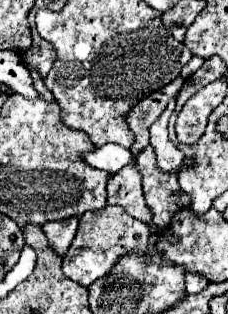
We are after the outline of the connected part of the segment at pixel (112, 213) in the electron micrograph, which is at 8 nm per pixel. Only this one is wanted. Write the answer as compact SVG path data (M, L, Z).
M106 205L98 211L86 211L80 217L80 225L78 225L78 233L76 233L74 243L68 249L66 257L62 259L62 271L72 281L88 287L90 283L100 279L104 273L108 273L110 267L122 255L126 255L130 251L144 255L146 245L148 245L148 237L150 237L150 227L146 223L130 217L122 207Z

